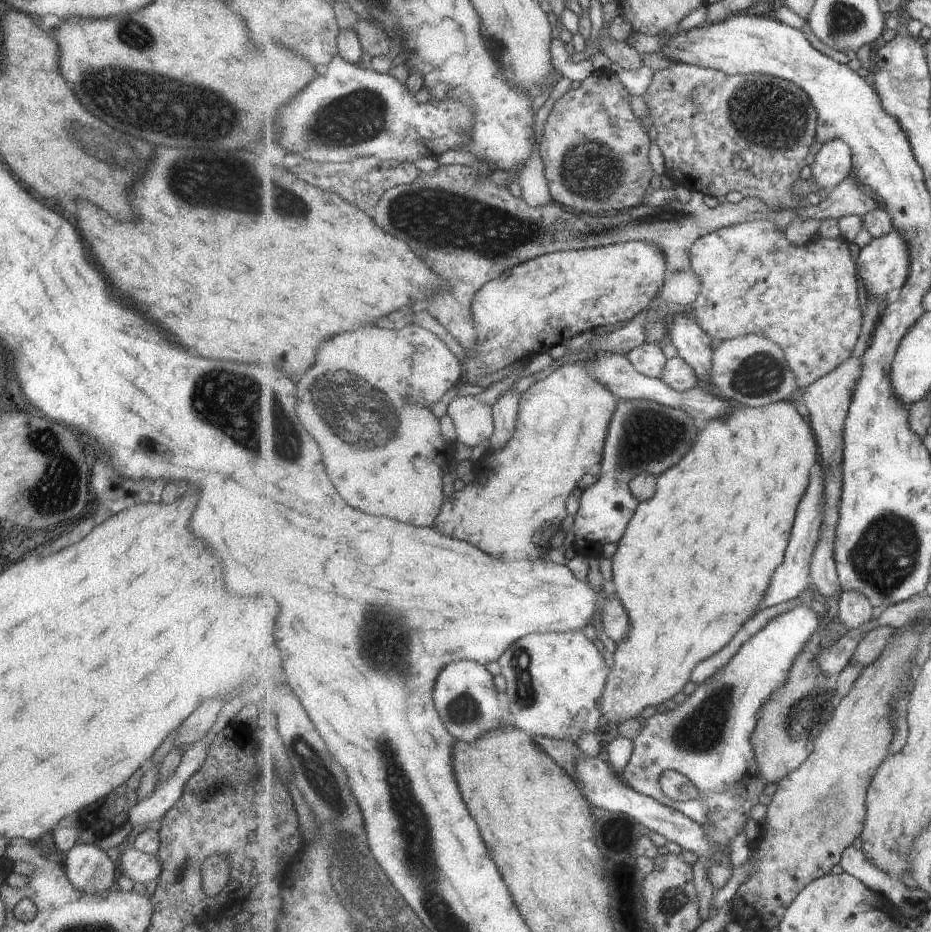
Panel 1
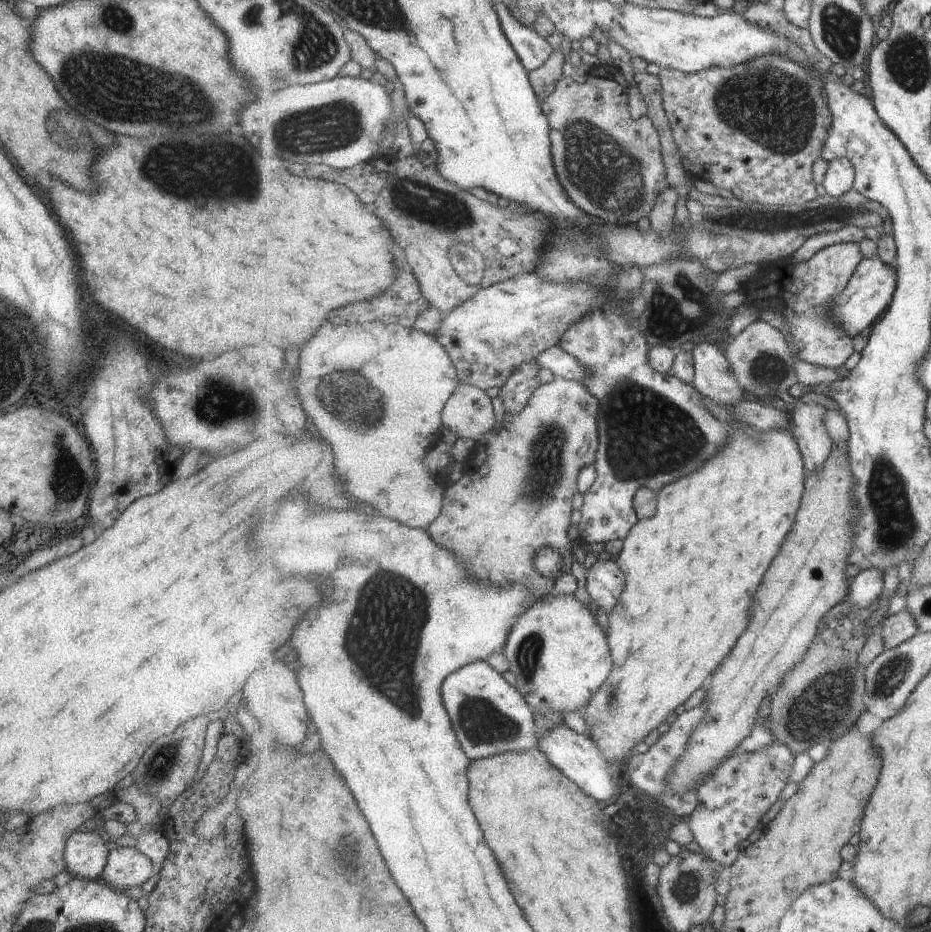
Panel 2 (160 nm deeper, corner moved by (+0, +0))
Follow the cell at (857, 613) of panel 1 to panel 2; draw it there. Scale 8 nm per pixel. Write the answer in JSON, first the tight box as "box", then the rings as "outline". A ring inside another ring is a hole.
{"box":[847,568,883,608],"outline":[[[869,568],[854,576],[849,584],[847,600],[857,608],[867,608],[882,596],[883,572],[879,568]]]}

